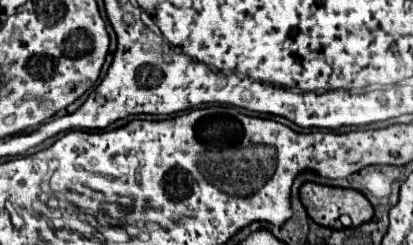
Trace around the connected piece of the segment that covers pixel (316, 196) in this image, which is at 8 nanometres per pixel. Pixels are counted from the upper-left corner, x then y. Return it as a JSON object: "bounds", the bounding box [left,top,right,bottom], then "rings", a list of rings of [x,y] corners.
{"bounds":[300,182,374,228],"rings":[[[306,182],[300,188],[300,200],[314,222],[330,228],[342,228],[342,214],[350,216],[352,226],[368,222],[374,214],[368,198],[352,188],[334,188]]]}

